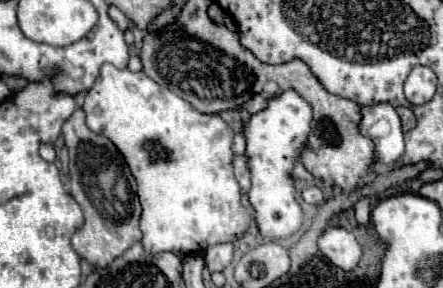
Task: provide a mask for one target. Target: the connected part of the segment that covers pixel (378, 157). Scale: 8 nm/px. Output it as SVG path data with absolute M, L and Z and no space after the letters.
M389 103L379 105L363 105L359 107L361 121L359 131L369 137L375 143L375 165L377 163L395 163L403 157L405 141L403 141L403 129L401 119Z

